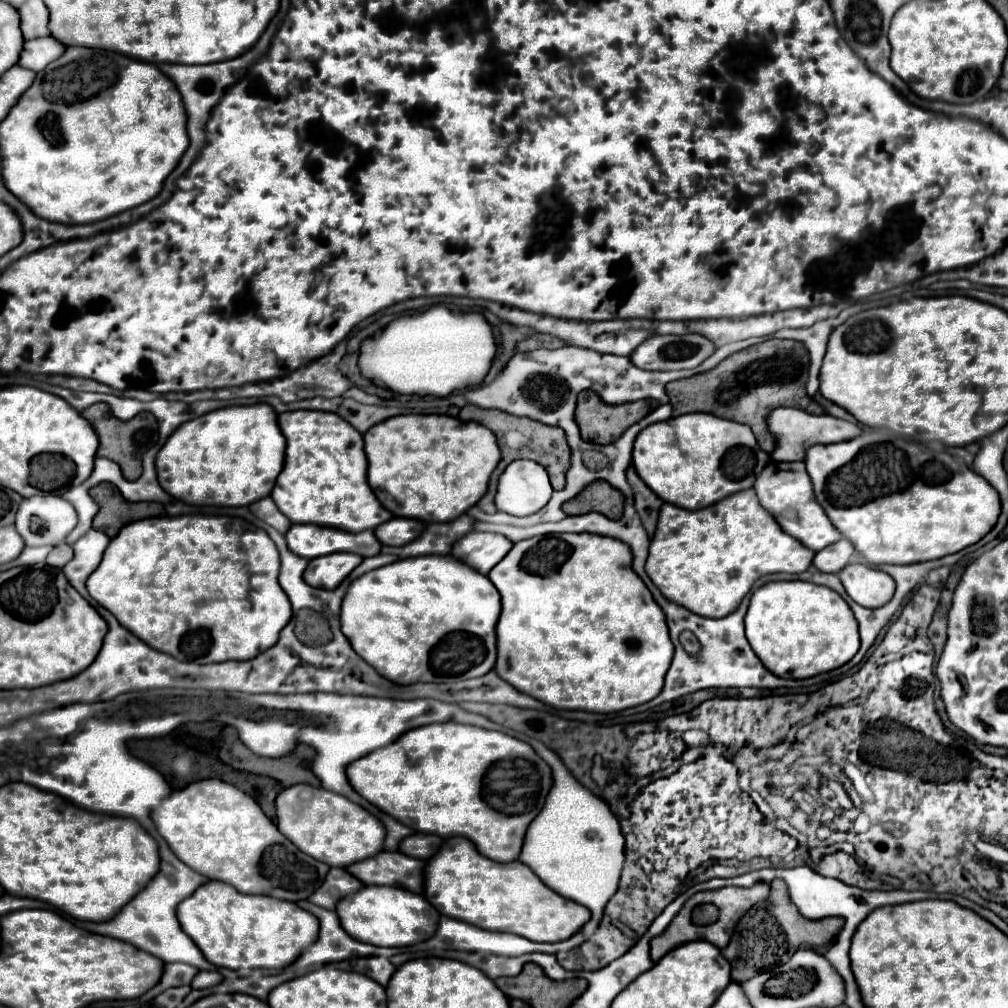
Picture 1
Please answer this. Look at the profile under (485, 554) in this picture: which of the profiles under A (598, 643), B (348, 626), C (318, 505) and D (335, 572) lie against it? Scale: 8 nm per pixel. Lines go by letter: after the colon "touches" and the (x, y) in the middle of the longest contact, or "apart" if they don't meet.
A: touches (501, 560)
B: touches (468, 564)
C: apart
D: apart

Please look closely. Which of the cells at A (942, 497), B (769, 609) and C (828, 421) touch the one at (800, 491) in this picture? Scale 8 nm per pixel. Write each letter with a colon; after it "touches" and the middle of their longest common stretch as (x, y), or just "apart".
A: touches (820, 503)
B: apart
C: touches (787, 461)

